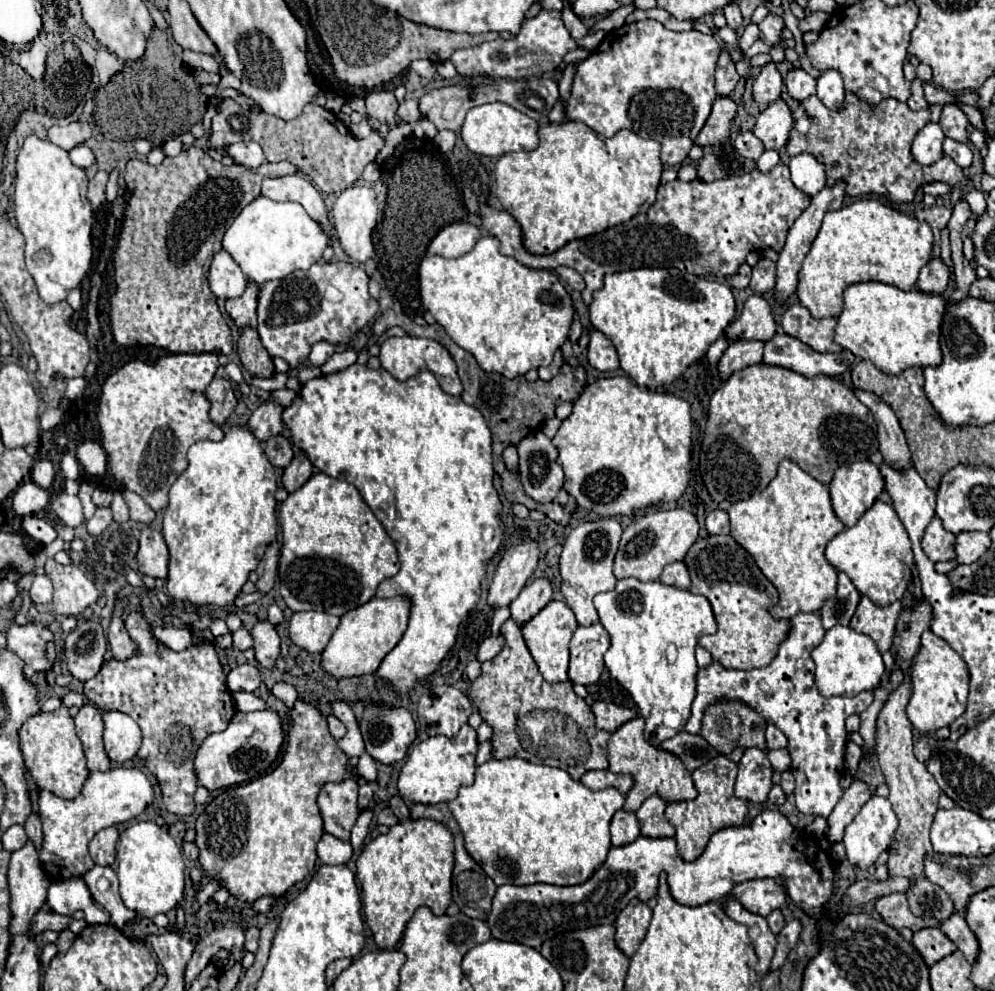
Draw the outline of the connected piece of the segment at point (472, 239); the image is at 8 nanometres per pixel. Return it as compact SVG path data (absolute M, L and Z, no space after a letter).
M452 223L452 227L444 227L436 239L432 239L432 247L428 247L428 255L442 255L448 259L460 257L468 253L476 241L480 239L480 229L470 223Z

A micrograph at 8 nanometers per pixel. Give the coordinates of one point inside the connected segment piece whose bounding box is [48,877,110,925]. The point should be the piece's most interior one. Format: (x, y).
(66, 897)

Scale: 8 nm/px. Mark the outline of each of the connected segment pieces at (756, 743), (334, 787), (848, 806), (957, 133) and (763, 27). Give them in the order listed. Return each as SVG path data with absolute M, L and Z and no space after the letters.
M718 699L714 701L706 711L702 719L702 729L700 735L718 751L718 753L732 753L736 747L760 747L766 749L764 741L764 731L766 731L766 719L756 713L752 707L748 707L742 701L736 699Z
M354 777L342 783L326 783L318 795L318 807L324 819L324 831L340 841L350 841L350 831L358 819L358 781Z
M854 779L852 785L844 791L840 803L834 807L832 815L828 817L828 831L826 837L830 843L836 843L842 839L846 825L858 815L858 811L862 809L862 805L872 797L872 789L868 787L868 783Z
M946 103L944 105L944 113L940 117L940 125L944 127L946 137L956 139L960 143L968 143L970 141L970 137L968 137L968 125L970 125L970 121L968 121L968 117L962 111L960 105Z
M768 13L758 27L760 27L760 37L772 47L774 43L780 41L780 33L782 33L782 29L784 29L784 21L782 21L780 15Z

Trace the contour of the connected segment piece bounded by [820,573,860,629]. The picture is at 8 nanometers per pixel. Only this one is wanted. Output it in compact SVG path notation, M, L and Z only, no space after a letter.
M840 573L838 575L838 593L832 599L828 599L820 609L824 629L834 627L834 625L848 625L858 603L860 603L858 589L854 587L854 583L850 581L850 577L846 573Z

